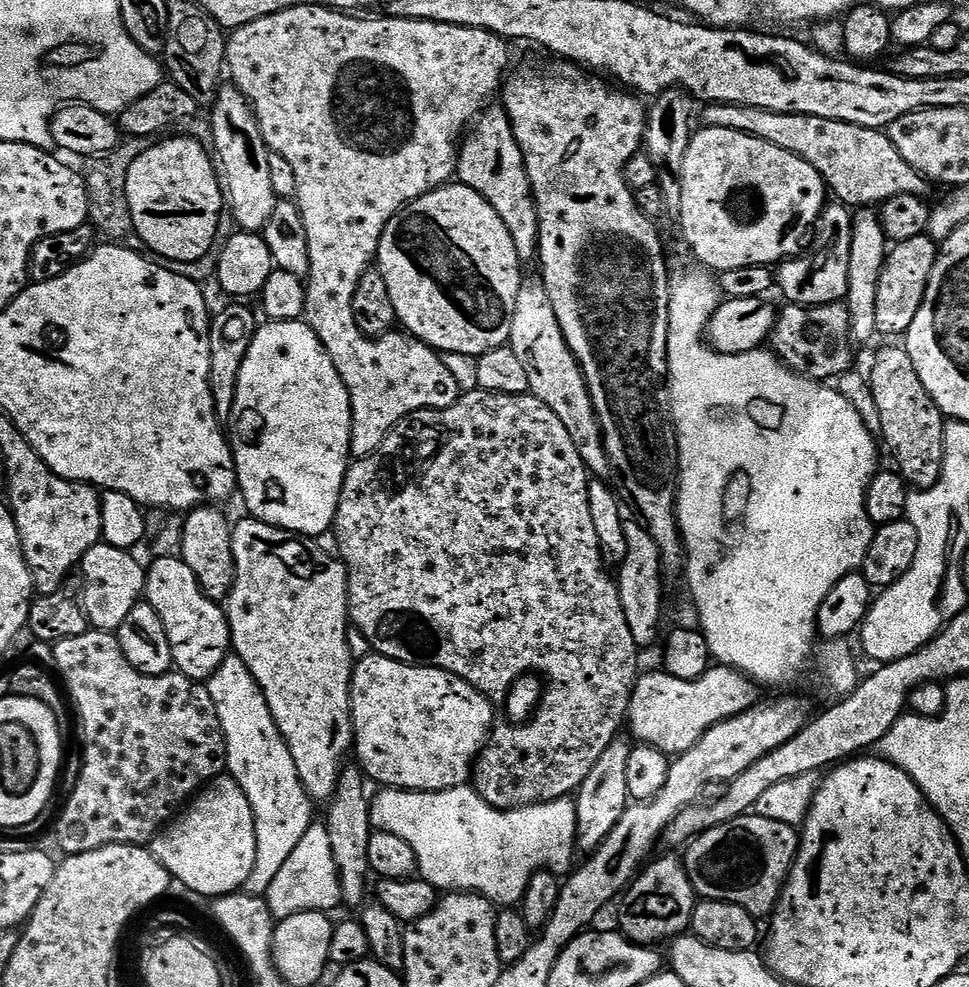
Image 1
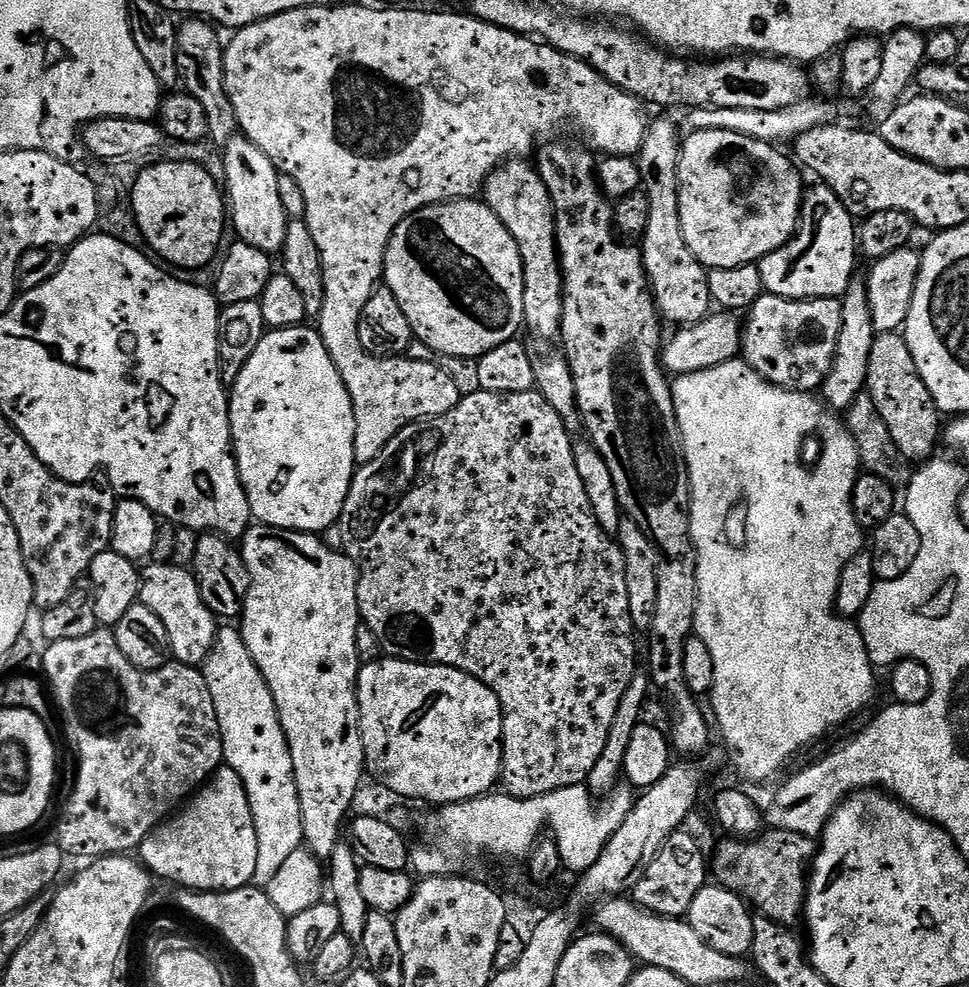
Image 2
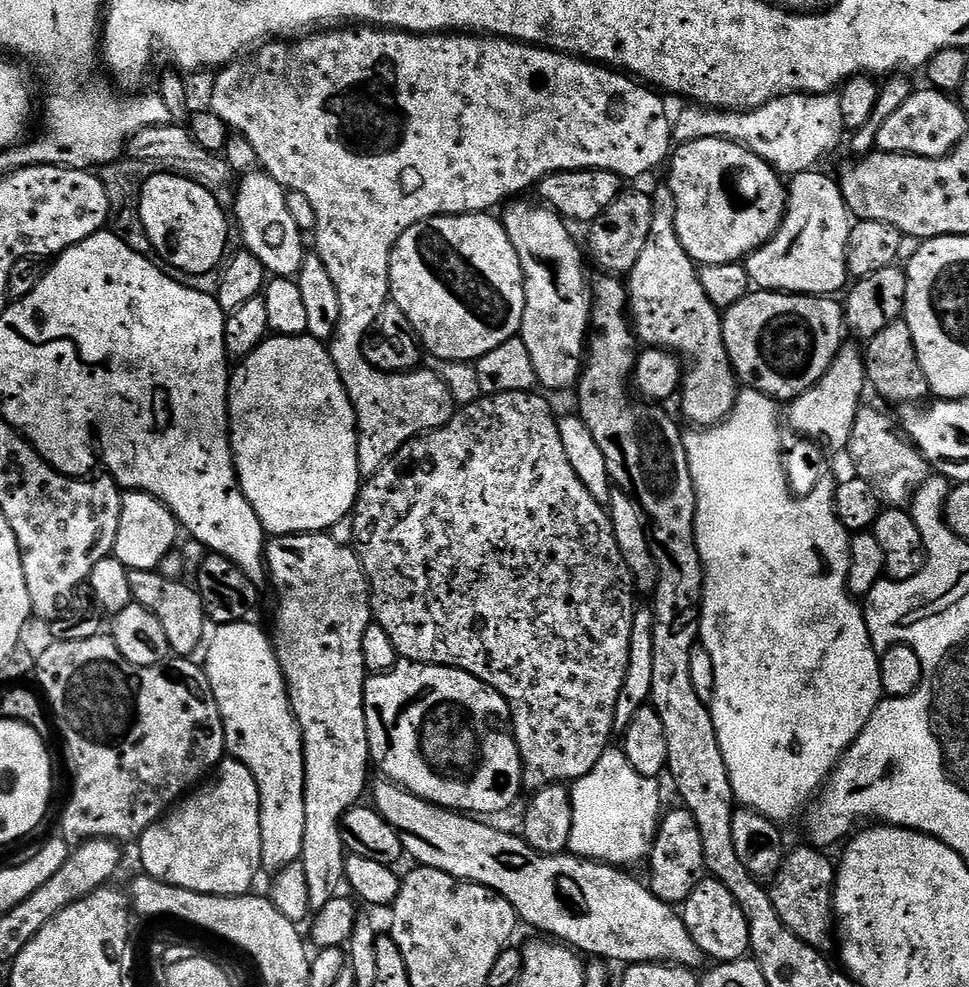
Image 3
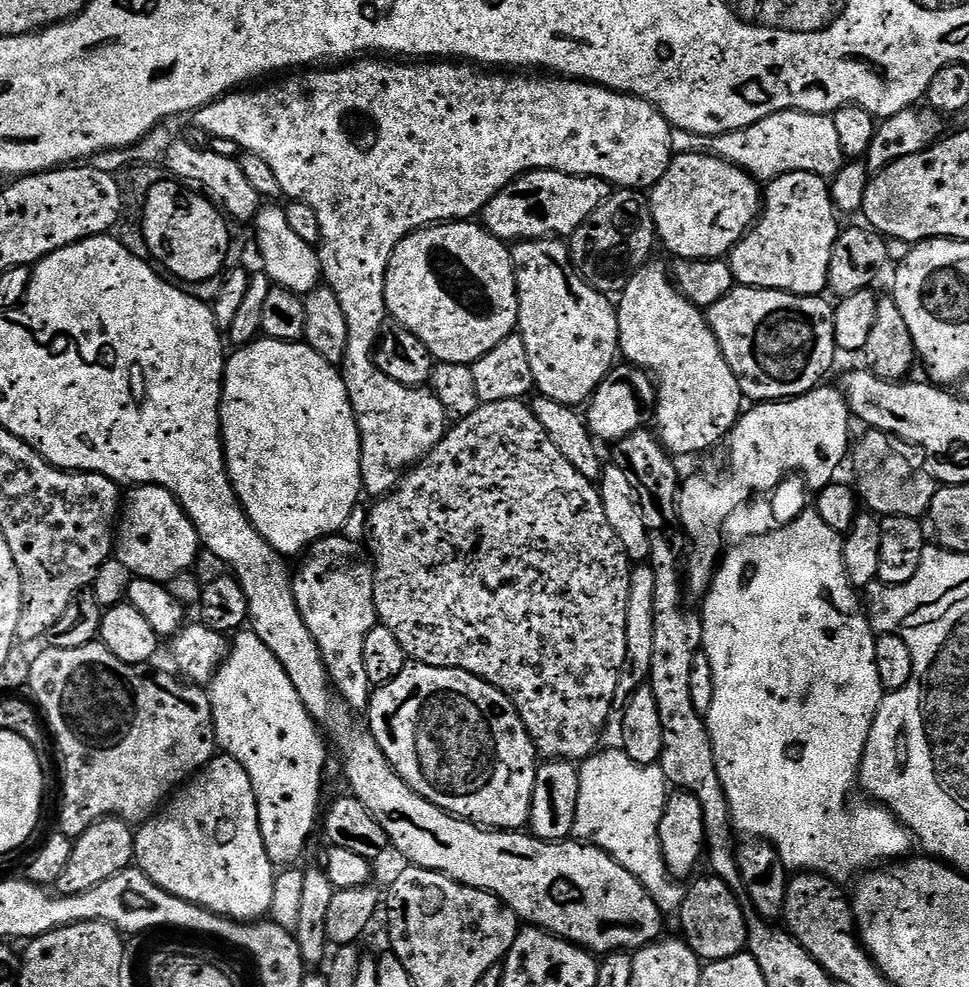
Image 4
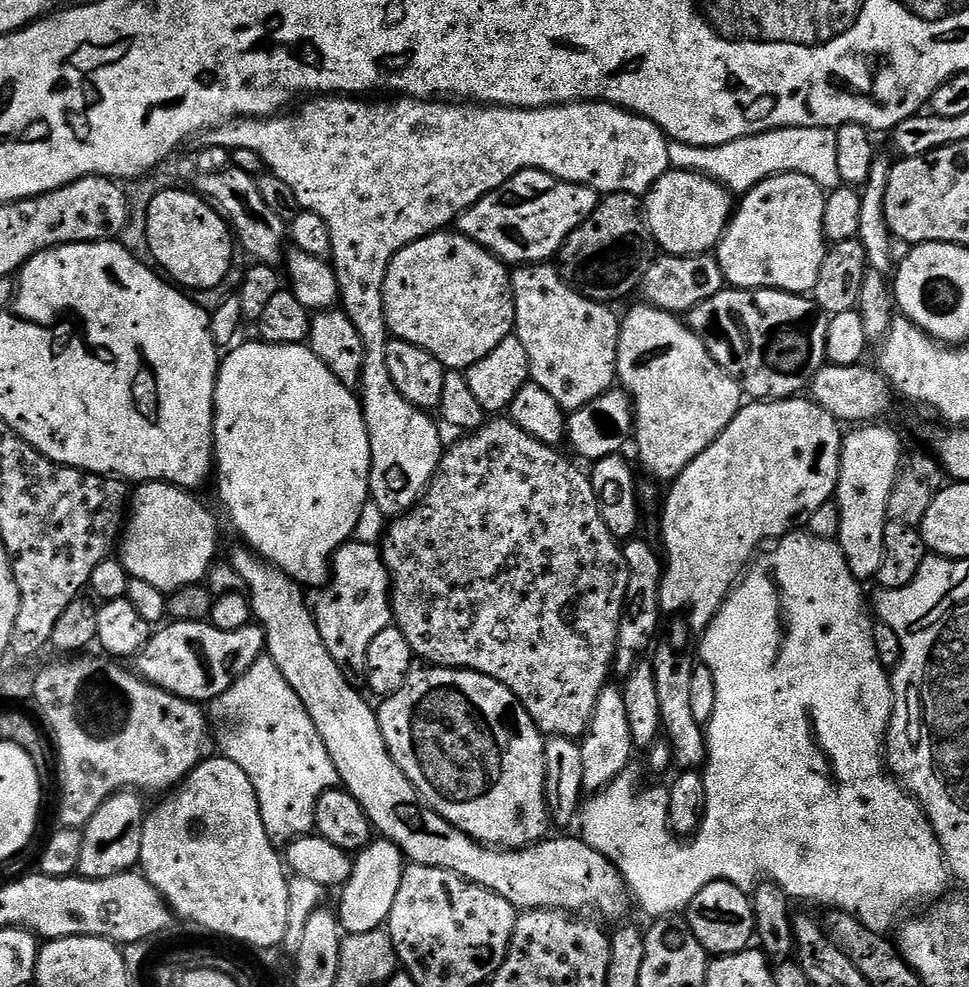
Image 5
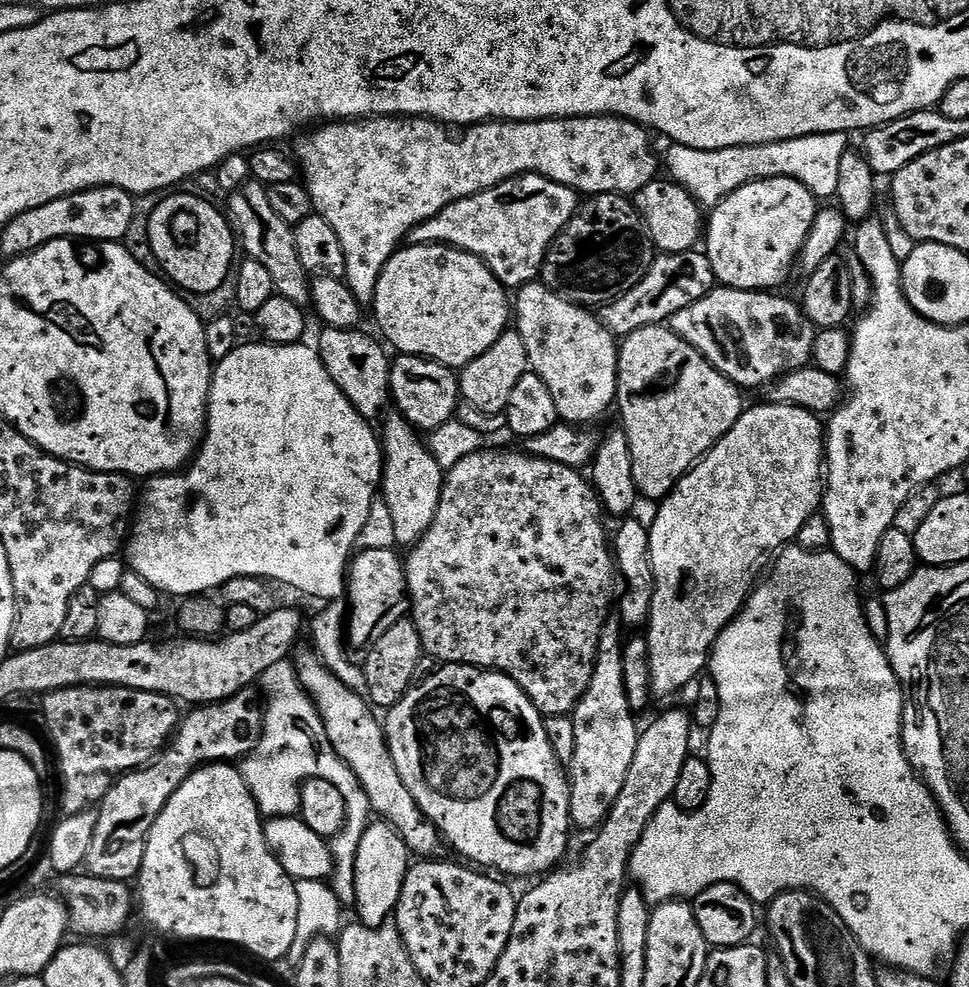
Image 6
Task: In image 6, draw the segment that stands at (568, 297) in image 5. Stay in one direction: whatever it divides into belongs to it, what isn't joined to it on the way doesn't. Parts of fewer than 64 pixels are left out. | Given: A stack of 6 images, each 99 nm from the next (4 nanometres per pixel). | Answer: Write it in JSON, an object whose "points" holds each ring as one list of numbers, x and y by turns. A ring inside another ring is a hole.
{"points":[[543,282,524,284,514,296,514,330,522,334,522,342,526,342,529,369,536,372,542,382,546,382,563,423,592,426,608,407,611,409,615,405,620,349,617,337,600,321,595,311,564,300,551,292]]}

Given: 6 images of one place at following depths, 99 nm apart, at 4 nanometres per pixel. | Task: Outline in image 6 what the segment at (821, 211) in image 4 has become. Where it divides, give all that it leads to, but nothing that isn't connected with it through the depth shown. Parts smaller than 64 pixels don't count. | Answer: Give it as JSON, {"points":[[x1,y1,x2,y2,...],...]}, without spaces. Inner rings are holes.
{"points":[[770,178,769,180,756,180,753,184,742,186,738,190,734,190,734,194,730,194,722,203,717,204,711,209,709,218,706,220,706,244,708,240,708,248,706,247,706,255,710,266,716,275,717,285,725,288,737,288,743,292,763,292,765,290,776,290,779,284,784,284,788,280,788,275,791,274,792,268,797,267,800,259,800,251,806,242,806,238,810,234,810,228,814,226,816,214,818,211,818,201,815,194,810,190,806,190,806,186,802,186,802,182,798,182,794,178]]}

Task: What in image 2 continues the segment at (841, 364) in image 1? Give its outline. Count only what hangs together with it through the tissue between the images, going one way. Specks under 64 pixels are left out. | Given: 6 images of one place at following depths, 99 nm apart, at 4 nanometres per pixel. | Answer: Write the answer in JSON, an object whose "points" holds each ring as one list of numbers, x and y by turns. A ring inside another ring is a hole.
{"points":[[767,294,758,298,742,328,742,356,762,378,779,388,815,393,836,357,840,333,840,300,787,300]]}

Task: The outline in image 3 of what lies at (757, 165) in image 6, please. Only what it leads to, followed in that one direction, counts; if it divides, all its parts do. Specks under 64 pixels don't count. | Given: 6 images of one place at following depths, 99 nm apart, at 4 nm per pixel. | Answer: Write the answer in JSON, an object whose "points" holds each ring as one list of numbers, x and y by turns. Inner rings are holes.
{"points":[[797,94,795,96,780,96,777,100,766,102,757,108,750,108,738,112,727,110,713,110,703,106,684,106,680,113,675,113,672,120,672,139,673,141,685,144,694,142,698,138,722,138,732,140,735,144,748,148,758,158,762,158,771,168,791,178,800,172,811,172,817,167,816,164,827,152,832,152,836,148,836,143,840,139,845,139,846,129,842,122,842,106,840,105,839,95,821,94,810,96,807,94]]}

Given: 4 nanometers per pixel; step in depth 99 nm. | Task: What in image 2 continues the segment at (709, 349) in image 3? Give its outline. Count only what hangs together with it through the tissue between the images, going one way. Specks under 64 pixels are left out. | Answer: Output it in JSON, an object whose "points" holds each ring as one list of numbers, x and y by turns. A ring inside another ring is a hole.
{"points":[[653,119,648,125,648,134,644,139,638,159,640,173,644,179,642,191,650,202,650,219,642,237,642,255,646,274,652,283,652,294,656,297,656,307,660,309,665,321,673,320,676,326,697,324,713,311,714,305,710,286,709,269,686,246,682,234,680,217,680,145,681,133,676,133,676,124,672,120]]}

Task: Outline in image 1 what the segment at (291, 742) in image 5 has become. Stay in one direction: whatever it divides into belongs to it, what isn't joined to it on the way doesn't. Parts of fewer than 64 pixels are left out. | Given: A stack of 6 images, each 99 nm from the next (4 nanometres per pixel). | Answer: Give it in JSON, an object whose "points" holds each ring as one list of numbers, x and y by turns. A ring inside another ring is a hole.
{"points":[[230,654,222,662,222,666,218,666,218,670,207,680,206,687,210,698,214,698,214,706,222,722,228,755,227,775,234,777,238,786,242,786,242,794,246,794,250,802,250,810,254,814,258,850,254,858,254,870,250,870,246,892,249,896,263,897,270,890,270,882,274,882,278,870,282,870,286,858,290,858,294,846,302,842,302,834,306,834,306,830,314,823,314,816,312,816,314,802,302,786,302,778,298,778,294,758,290,758,290,750,270,714,270,706,266,706,266,698,258,682,254,682,254,674,246,670,246,662,242,662,242,658,238,658,235,654]]}

